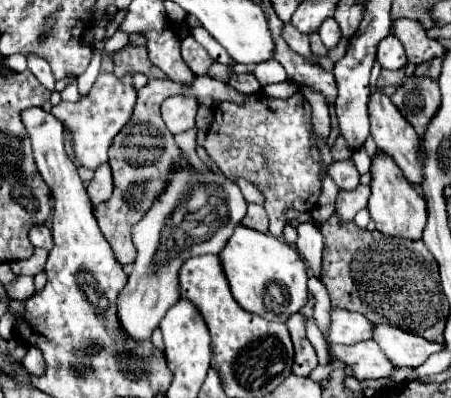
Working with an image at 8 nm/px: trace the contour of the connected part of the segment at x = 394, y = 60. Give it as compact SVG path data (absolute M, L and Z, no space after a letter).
M386 36L378 44L378 56L376 58L382 64L382 68L386 68L386 70L400 70L408 64L406 52L404 52L404 48L396 36Z

